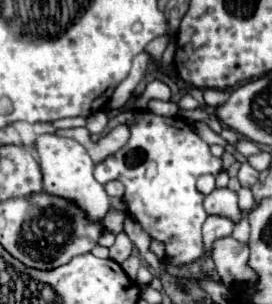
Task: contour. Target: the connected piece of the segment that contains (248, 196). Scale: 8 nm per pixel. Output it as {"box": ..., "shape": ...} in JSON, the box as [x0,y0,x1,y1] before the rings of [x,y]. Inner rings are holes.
{"box":[238,187,256,211],"shape":[[[242,187],[242,189],[238,191],[238,197],[240,197],[238,201],[242,203],[242,205],[240,205],[240,207],[242,207],[242,211],[246,211],[246,209],[250,211],[250,209],[256,205],[256,199],[252,197],[252,191],[250,191],[248,187]]]}

